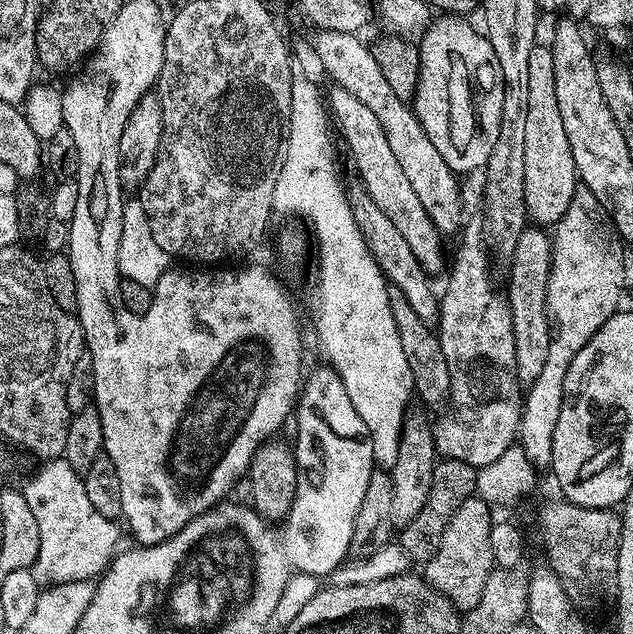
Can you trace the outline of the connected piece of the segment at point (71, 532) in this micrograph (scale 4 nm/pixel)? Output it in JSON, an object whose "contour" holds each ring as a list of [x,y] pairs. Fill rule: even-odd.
{"contour":[[[66,459],[45,461],[32,479],[22,486],[40,535],[38,556],[31,566],[34,580],[42,588],[53,584],[97,579],[117,551],[119,523],[106,519],[90,503],[84,479]]]}

